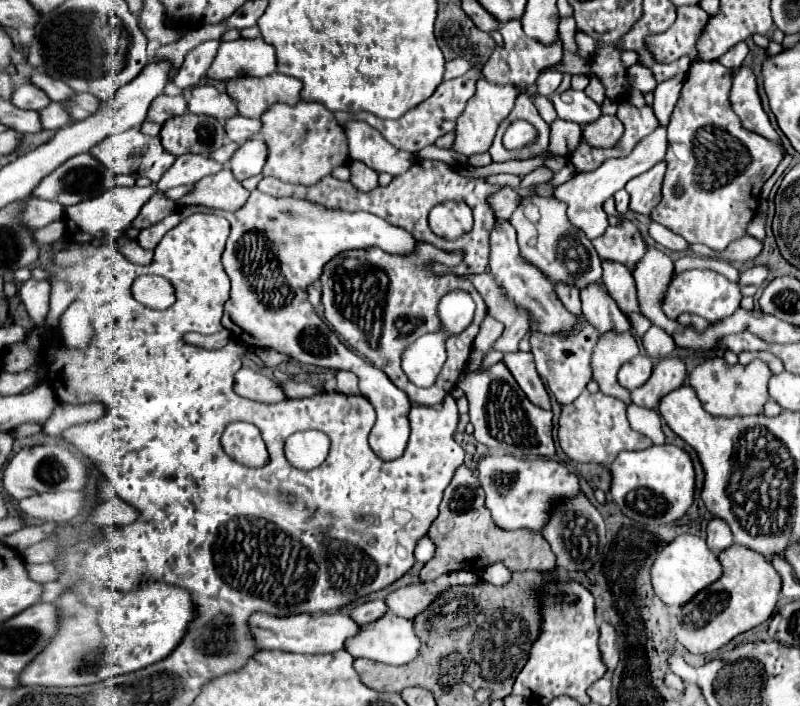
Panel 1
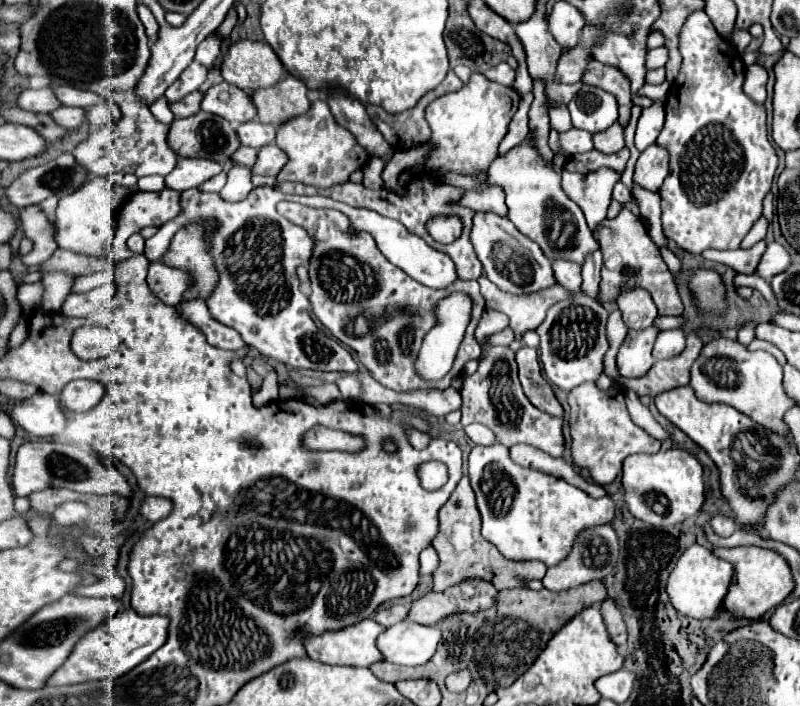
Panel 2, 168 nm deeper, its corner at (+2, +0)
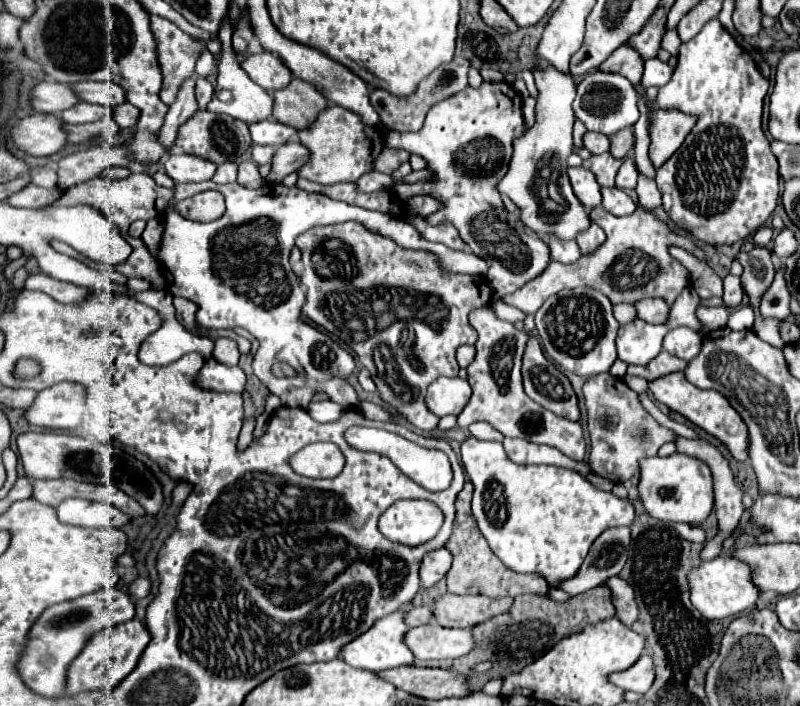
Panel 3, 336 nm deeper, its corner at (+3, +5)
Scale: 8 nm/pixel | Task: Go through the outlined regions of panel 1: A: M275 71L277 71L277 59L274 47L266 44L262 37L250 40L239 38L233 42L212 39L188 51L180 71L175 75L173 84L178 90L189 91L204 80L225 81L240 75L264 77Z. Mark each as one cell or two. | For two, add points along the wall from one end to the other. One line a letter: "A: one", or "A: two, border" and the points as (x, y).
A: two, border (221, 42), (206, 69), (204, 74), (206, 79)

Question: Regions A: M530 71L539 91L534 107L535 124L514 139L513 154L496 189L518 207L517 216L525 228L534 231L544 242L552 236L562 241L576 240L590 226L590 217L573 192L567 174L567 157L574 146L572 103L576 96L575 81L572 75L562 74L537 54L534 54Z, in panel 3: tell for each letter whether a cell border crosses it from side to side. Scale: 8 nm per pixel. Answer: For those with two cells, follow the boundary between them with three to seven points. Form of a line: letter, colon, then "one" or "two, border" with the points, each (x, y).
A: one

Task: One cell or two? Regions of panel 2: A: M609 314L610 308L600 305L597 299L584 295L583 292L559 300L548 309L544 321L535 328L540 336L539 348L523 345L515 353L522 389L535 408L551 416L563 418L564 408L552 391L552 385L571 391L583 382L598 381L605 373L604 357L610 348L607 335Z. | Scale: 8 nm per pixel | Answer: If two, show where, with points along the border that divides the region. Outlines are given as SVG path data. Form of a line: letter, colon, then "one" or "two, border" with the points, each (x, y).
A: two, border (538, 349), (538, 360), (542, 372), (551, 385)

